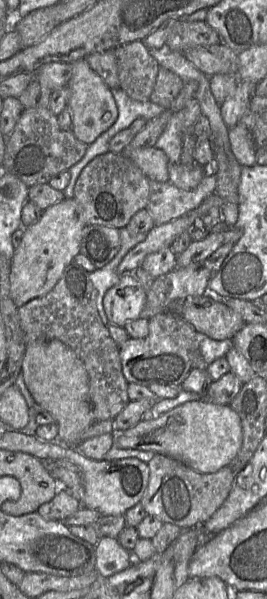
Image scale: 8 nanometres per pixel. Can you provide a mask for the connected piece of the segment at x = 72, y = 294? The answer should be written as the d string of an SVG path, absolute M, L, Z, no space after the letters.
M75 262L66 267L54 288L45 296L18 307L25 342L59 340L81 359L89 378L89 397L94 421L114 420L128 404L129 383L122 372L119 346L110 336L96 307L96 290L90 273Z

